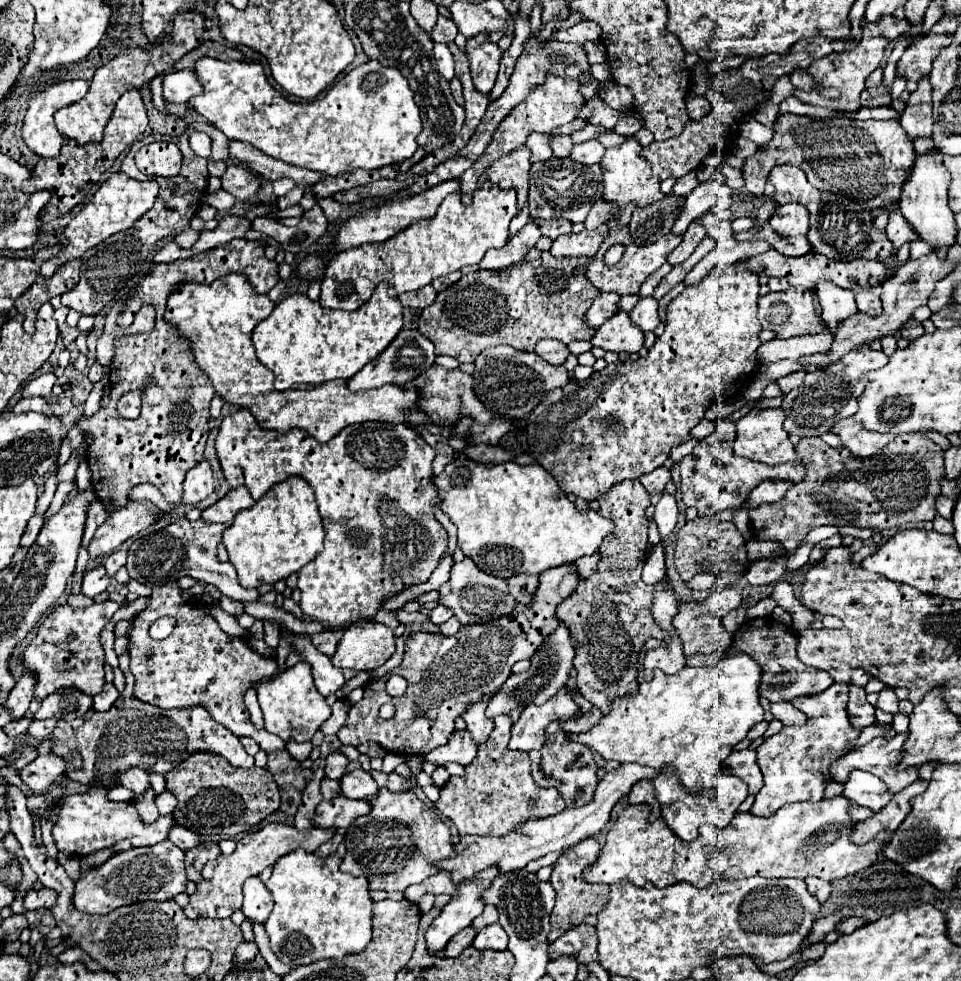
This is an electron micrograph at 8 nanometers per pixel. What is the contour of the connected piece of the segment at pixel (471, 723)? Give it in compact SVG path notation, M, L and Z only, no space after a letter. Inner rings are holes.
M487 694L487 698L483 698L483 702L475 702L475 706L469 706L467 714L463 714L463 720L467 722L467 730L471 732L471 736L477 744L483 744L495 728L493 720L485 716L485 708L491 698L493 698L493 694Z

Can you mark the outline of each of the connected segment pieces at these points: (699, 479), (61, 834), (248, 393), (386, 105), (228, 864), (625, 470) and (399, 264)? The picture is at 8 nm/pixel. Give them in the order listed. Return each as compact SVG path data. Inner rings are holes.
M719 420L717 428L707 440L699 442L691 454L687 454L679 468L681 468L681 500L685 506L697 508L699 516L713 516L725 508L741 506L747 502L751 490L765 482L765 480L787 480L799 484L805 478L805 464L793 462L787 466L767 466L759 462L751 462L747 458L739 458L733 454L733 440L735 440L735 422Z
M93 784L87 794L75 794L65 798L65 804L61 806L61 812L59 812L59 820L53 828L53 838L55 838L57 850L67 850L81 858L97 850L111 848L125 838L131 840L133 846L149 846L149 844L153 846L167 838L171 826L173 826L171 816L161 816L157 822L149 826L143 824L131 802L111 802L107 800L107 790L99 784Z
M227 274L211 284L181 282L167 298L165 322L175 326L179 336L189 342L197 366L209 376L215 394L239 408L247 408L257 424L263 430L287 432L291 428L301 428L311 436L335 438L345 426L359 424L367 420L375 422L405 422L409 426L429 424L431 420L407 408L413 408L417 402L415 390L403 390L399 386L381 386L377 390L351 392L345 380L325 382L319 386L293 386L287 392L277 392L273 388L273 372L265 368L257 356L251 342L253 328L257 322L267 318L273 312L275 304L265 296L257 294L243 274Z
M201 58L195 64L197 78L203 86L203 94L191 98L187 104L207 118L211 126L221 130L229 140L249 142L263 154L283 160L287 164L317 170L327 176L351 174L357 168L377 170L391 164L401 164L411 158L419 148L417 134L421 132L419 108L413 100L413 92L403 78L403 74L395 68L385 68L377 60L369 60L349 74L345 74L321 100L313 100L307 104L295 104L285 100L265 78L259 62L223 62L215 58Z
M267 824L265 828L261 828L257 832L245 834L245 838L241 838L237 842L237 848L231 856L219 854L215 860L205 864L205 868L201 872L203 880L197 882L197 892L191 894L189 904L183 906L183 912L191 920L195 920L195 918L229 918L235 910L241 908L241 902L243 902L241 888L249 876L259 876L267 866L273 866L281 856L285 856L301 846L307 852L315 852L317 846L327 842L331 836L333 836L333 830L323 830L323 828L311 826L309 830L301 832L295 826L287 826L287 824Z
M741 262L729 266L729 268L715 268L711 270L697 286L691 286L691 288L685 288L667 308L667 326L665 326L665 332L655 340L653 348L649 350L647 358L639 358L635 362L617 362L617 364L607 364L607 368L595 372L591 376L591 380L571 380L561 392L563 398L559 398L555 404L549 402L549 394L547 398L543 398L543 402L539 402L539 406L529 414L527 418L527 432L529 432L529 442L531 442L531 456L541 464L545 466L545 470L549 474L553 474L553 478L557 480L557 484L561 486L561 490L565 494L575 494L579 498L585 498L585 500L597 500L601 494L605 494L607 490L611 490L611 486L623 482L623 480L635 480L639 478L641 474L647 474L659 466L663 466L663 462L669 458L669 452L673 446L681 444L687 440L689 432L693 426L697 426L701 422L701 418L705 416L705 410L715 404L715 402L725 402L741 392L735 392L737 390L737 384L741 380L745 380L747 376L751 376L755 370L757 370L757 348L761 346L761 340L759 340L759 332L761 332L761 324L759 324L759 318L757 318L757 298L759 298L759 278L755 274L751 274L747 270L747 266L741 266Z
M483 184L475 190L473 204L463 206L459 194L451 194L443 200L437 216L417 222L395 238L381 244L365 244L339 252L327 266L319 304L323 308L357 310L365 304L379 282L389 282L395 288L393 296L409 290L419 290L431 284L435 278L461 270L461 266L479 264L489 248L503 248L509 238L509 222L517 214L517 196L513 190L501 190L495 184Z

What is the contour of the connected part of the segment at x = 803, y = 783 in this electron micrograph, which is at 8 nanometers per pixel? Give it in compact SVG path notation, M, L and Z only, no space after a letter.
M835 682L819 694L793 700L793 706L807 714L807 722L803 726L785 726L779 734L767 738L757 748L757 762L763 772L765 786L755 796L751 814L771 816L785 804L817 802L823 798L825 786L831 780L831 764L851 752L861 734L861 730L855 730L847 718L847 694L849 684Z

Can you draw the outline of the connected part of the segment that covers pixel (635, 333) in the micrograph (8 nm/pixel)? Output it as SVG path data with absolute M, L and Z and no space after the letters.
M621 310L615 316L611 316L603 326L597 328L597 334L591 338L591 344L607 352L633 354L643 348L643 340L645 340L645 332L641 332L639 326L631 322L629 314Z

